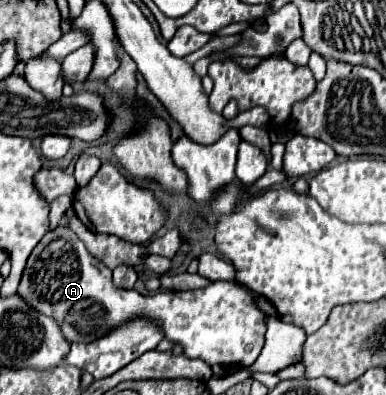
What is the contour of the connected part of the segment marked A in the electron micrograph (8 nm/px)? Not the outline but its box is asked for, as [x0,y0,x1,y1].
[18,225,266,365]

